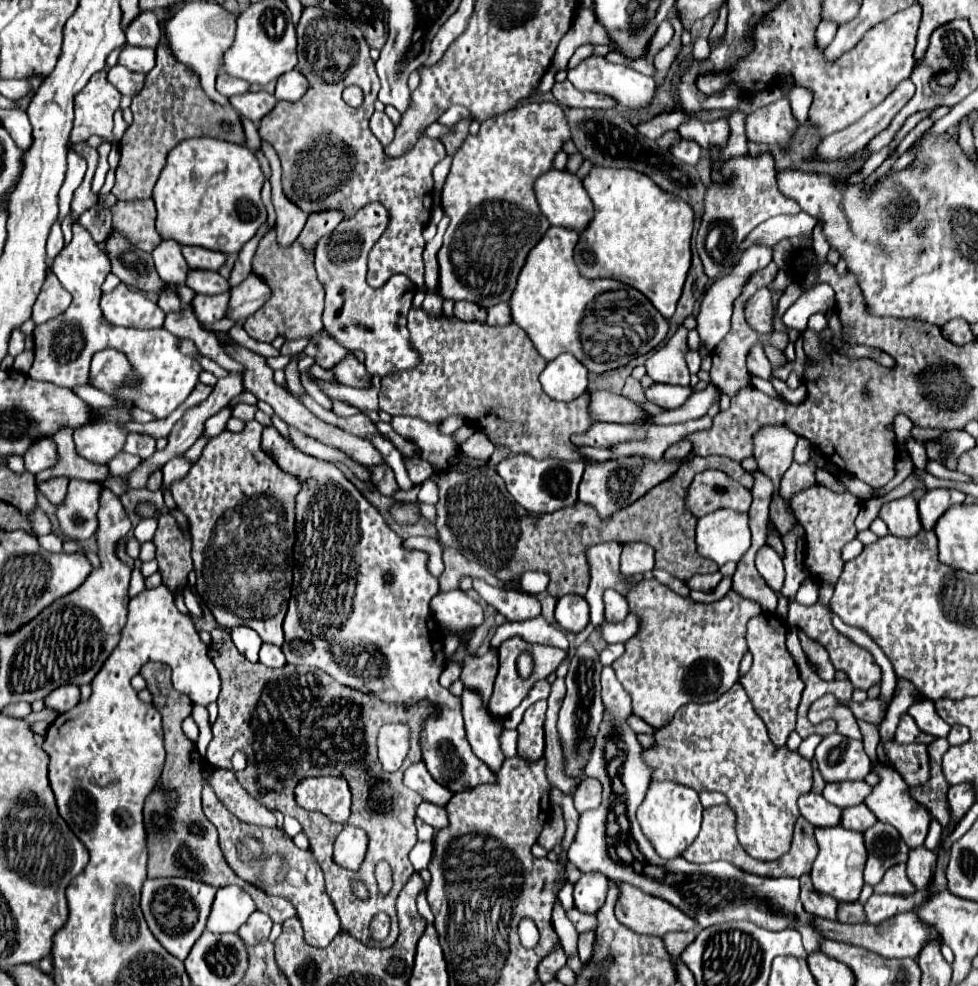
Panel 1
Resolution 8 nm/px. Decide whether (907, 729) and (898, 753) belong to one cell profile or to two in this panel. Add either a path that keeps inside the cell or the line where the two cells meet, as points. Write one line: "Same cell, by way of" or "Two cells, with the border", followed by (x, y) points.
Two cells, with the border (894, 740), (894, 742), (897, 742), (898, 744), (923, 743), (926, 746), (928, 746)

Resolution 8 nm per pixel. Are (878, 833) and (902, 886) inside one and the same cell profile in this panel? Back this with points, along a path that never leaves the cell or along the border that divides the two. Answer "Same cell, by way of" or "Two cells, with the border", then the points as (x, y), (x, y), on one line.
Two cells, with the border (873, 887), (875, 887), (883, 879), (885, 872), (889, 868), (891, 868), (891, 866), (900, 863), (906, 863)

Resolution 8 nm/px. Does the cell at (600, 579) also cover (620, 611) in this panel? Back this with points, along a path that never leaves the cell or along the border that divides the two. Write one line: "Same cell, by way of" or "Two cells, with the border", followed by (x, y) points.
Two cells, with the border (604, 621), (604, 602), (602, 599), (604, 591), (608, 589), (615, 589), (623, 594)

